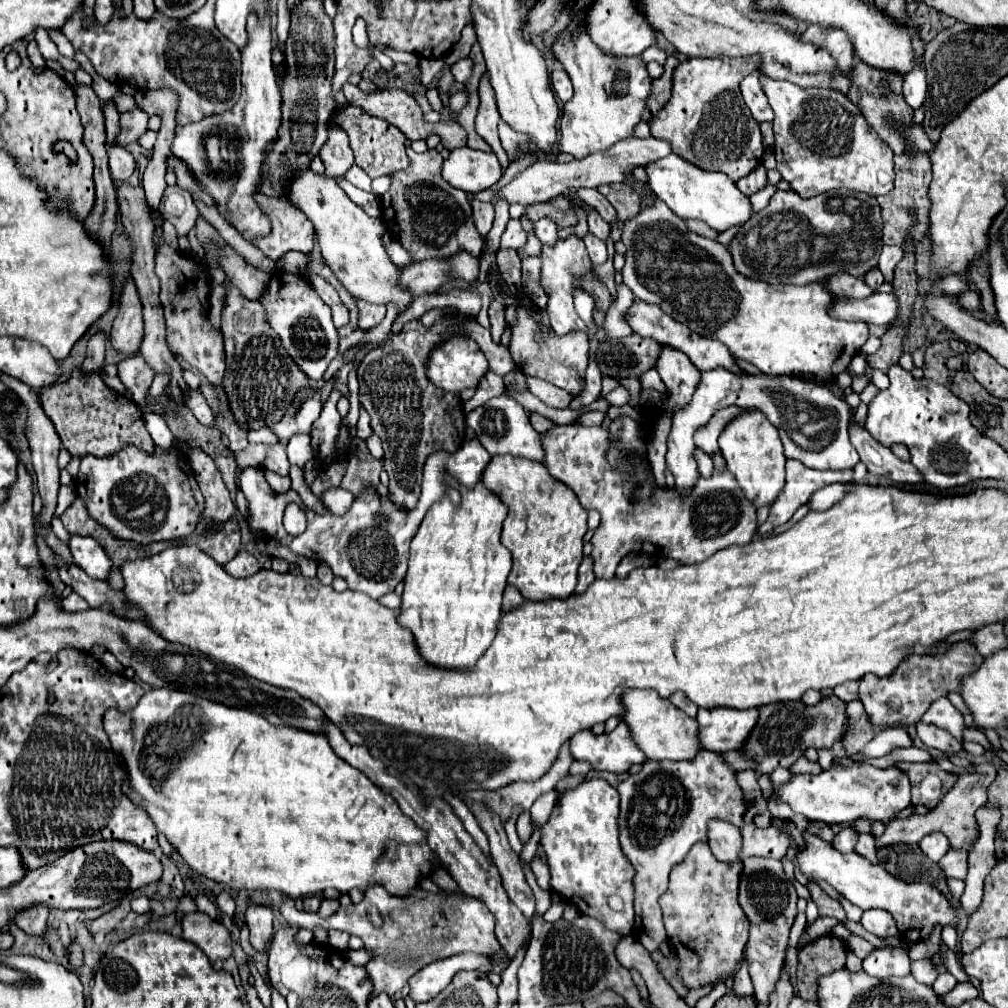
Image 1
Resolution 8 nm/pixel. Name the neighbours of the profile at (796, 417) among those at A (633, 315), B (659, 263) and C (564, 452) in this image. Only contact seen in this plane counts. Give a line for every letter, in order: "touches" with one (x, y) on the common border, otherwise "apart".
A: touches (727, 370)
B: touches (800, 376)
C: touches (690, 494)

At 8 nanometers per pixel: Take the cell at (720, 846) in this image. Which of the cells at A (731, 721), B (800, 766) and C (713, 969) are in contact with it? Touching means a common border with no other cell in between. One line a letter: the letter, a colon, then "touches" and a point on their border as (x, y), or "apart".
A: apart
B: apart
C: touches (717, 858)

